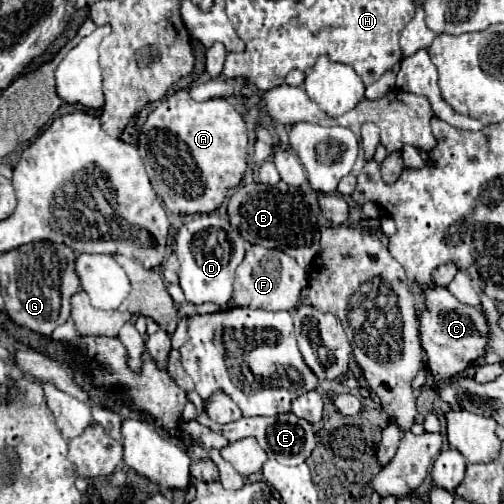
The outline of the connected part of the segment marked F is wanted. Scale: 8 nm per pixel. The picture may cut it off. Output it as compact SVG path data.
M252 245L246 251L244 261L236 269L234 277L234 293L228 303L228 309L232 307L252 307L252 309L268 309L268 311L280 311L280 309L294 309L300 301L300 291L306 287L306 271L288 255L282 251L272 251L264 247Z

